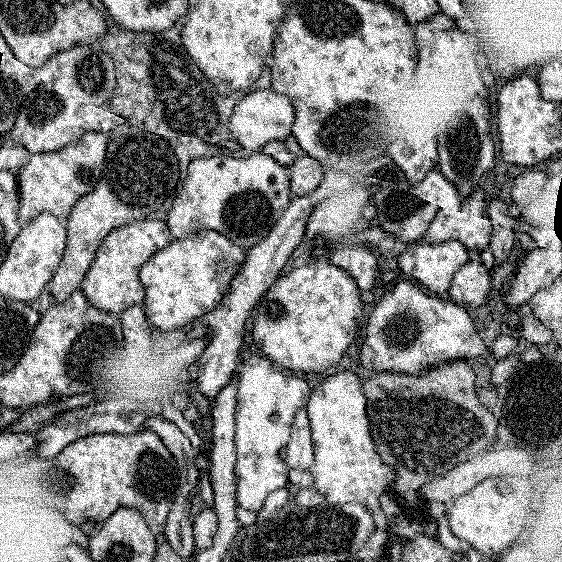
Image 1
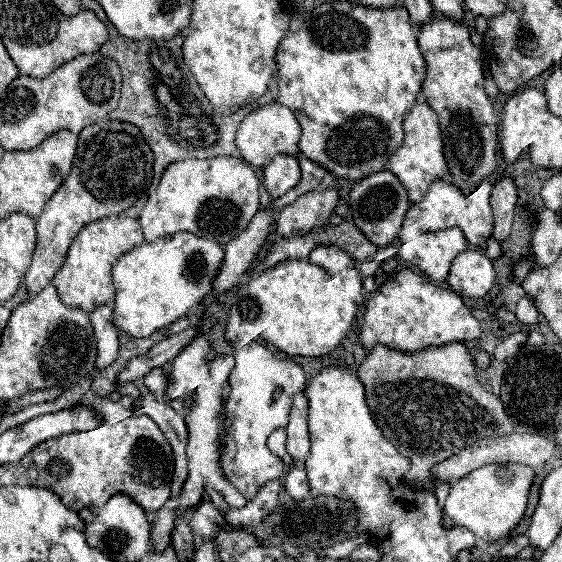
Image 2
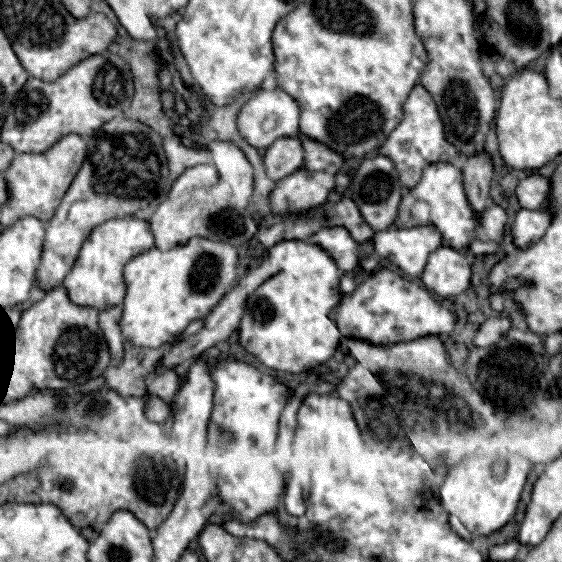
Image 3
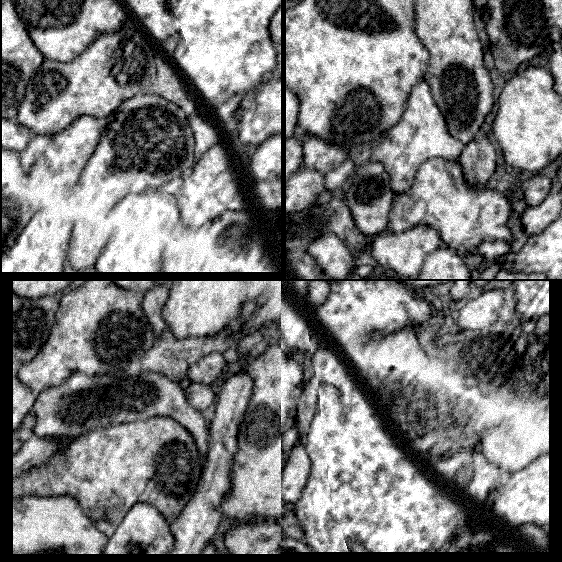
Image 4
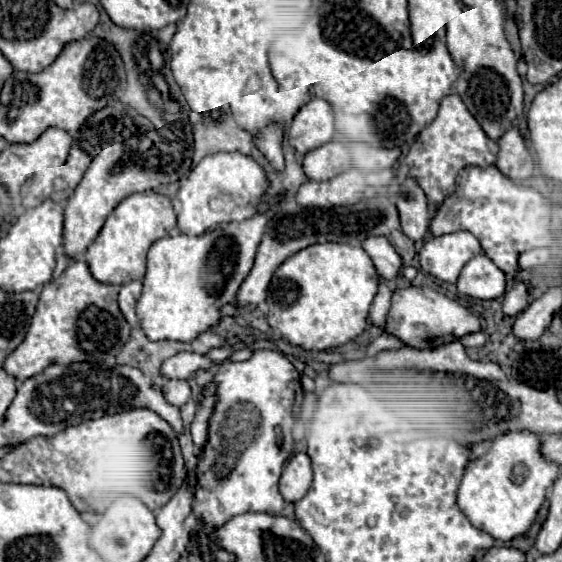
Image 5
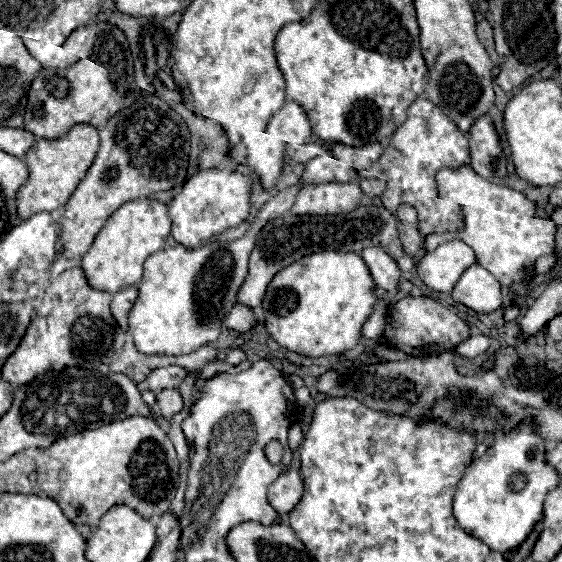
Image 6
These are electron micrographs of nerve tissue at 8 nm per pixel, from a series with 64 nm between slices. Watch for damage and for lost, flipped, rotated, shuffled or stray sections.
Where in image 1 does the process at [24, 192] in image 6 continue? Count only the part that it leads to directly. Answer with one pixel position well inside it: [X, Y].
[54, 182]

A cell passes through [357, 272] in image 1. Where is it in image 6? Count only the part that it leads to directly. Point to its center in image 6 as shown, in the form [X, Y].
[387, 276]

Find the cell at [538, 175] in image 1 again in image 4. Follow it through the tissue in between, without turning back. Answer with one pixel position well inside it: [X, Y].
[537, 190]

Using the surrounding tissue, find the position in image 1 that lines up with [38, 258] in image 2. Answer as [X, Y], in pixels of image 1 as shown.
[67, 257]

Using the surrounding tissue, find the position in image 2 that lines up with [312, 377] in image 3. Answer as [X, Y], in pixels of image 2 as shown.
[328, 359]

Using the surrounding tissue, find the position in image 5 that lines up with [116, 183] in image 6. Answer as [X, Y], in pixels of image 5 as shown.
[122, 173]

